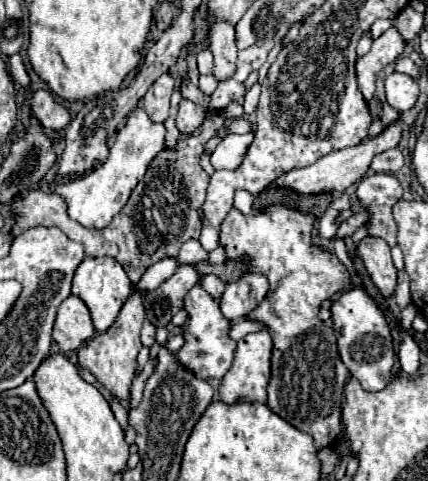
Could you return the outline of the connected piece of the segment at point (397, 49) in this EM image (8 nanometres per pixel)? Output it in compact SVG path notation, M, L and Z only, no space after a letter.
M391 26L383 36L373 40L373 46L365 56L357 58L357 62L355 62L357 84L359 84L359 90L363 92L365 100L373 98L377 74L387 64L393 64L399 58L399 54L403 52L403 48L405 48L405 42L403 42L401 34Z

